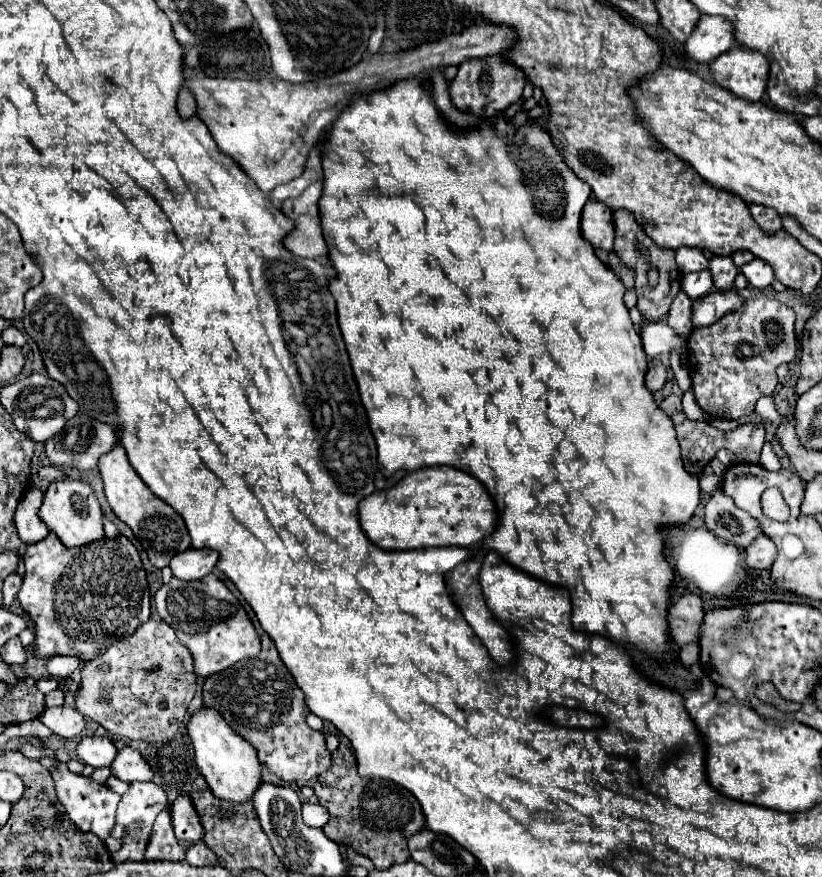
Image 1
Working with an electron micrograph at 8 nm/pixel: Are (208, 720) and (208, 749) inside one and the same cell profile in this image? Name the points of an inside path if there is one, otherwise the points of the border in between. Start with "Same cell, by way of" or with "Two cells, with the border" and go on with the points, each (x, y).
Same cell, by way of (208, 735)

